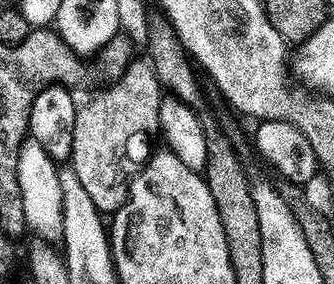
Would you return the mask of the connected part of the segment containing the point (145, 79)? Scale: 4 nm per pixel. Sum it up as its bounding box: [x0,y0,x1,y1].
[68,57,164,215]

